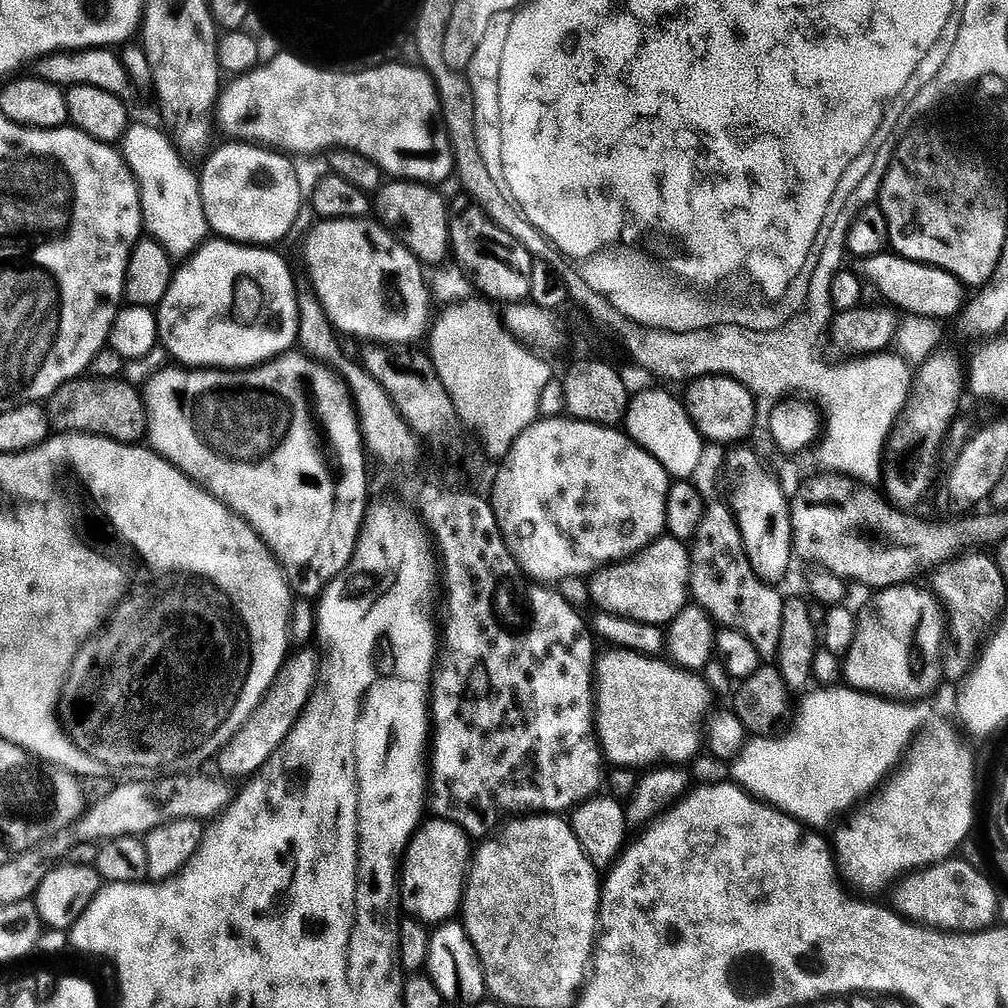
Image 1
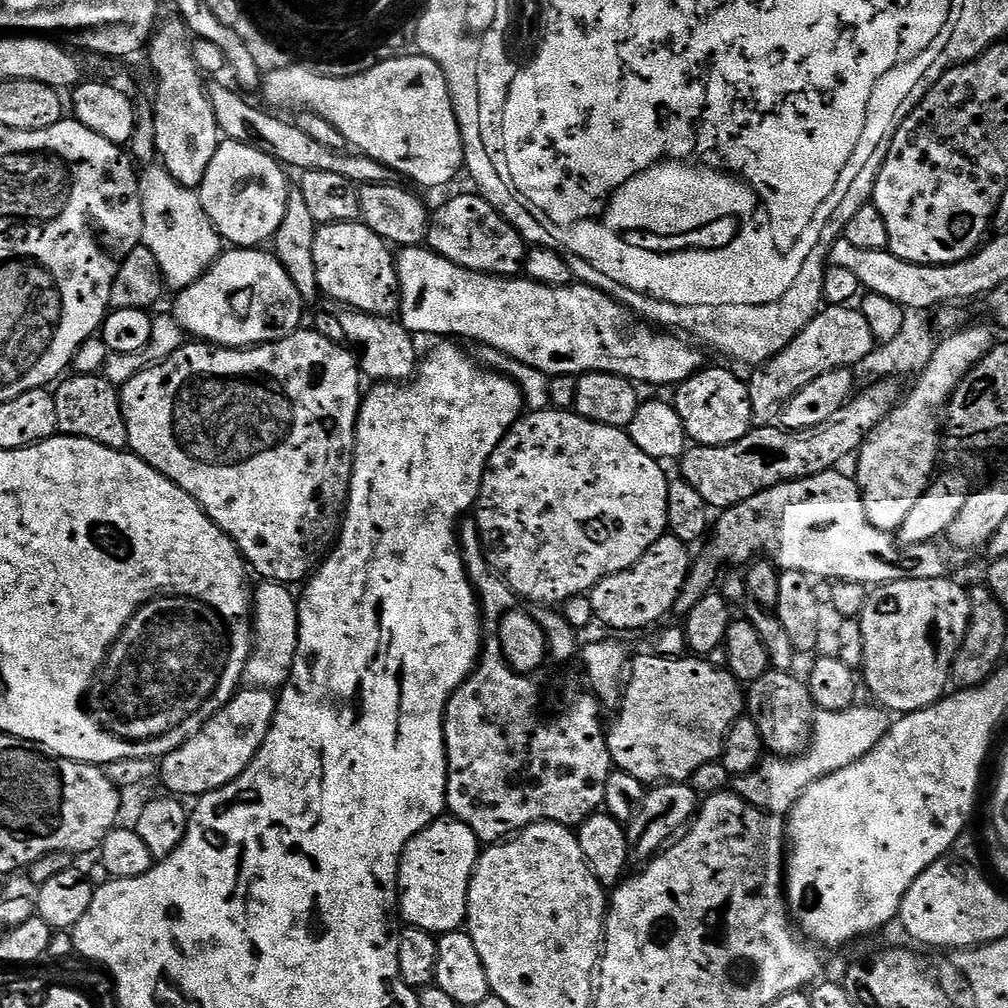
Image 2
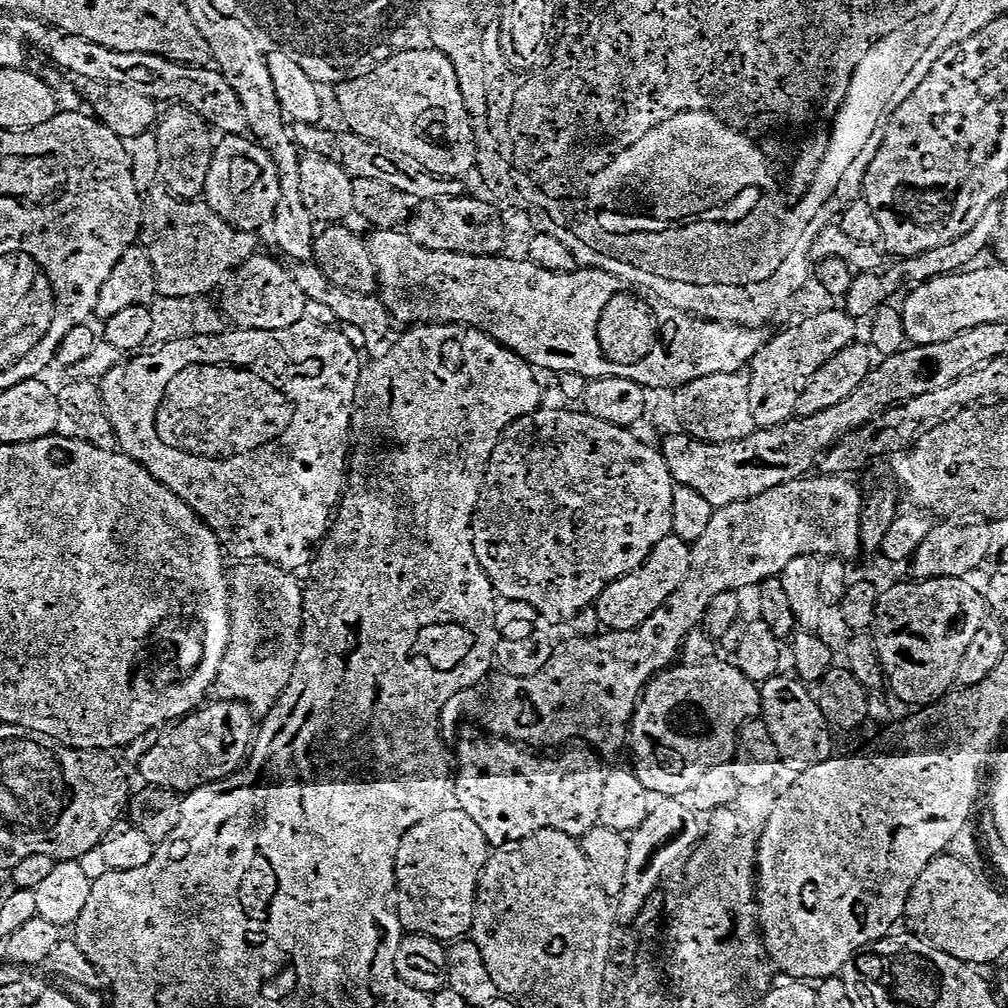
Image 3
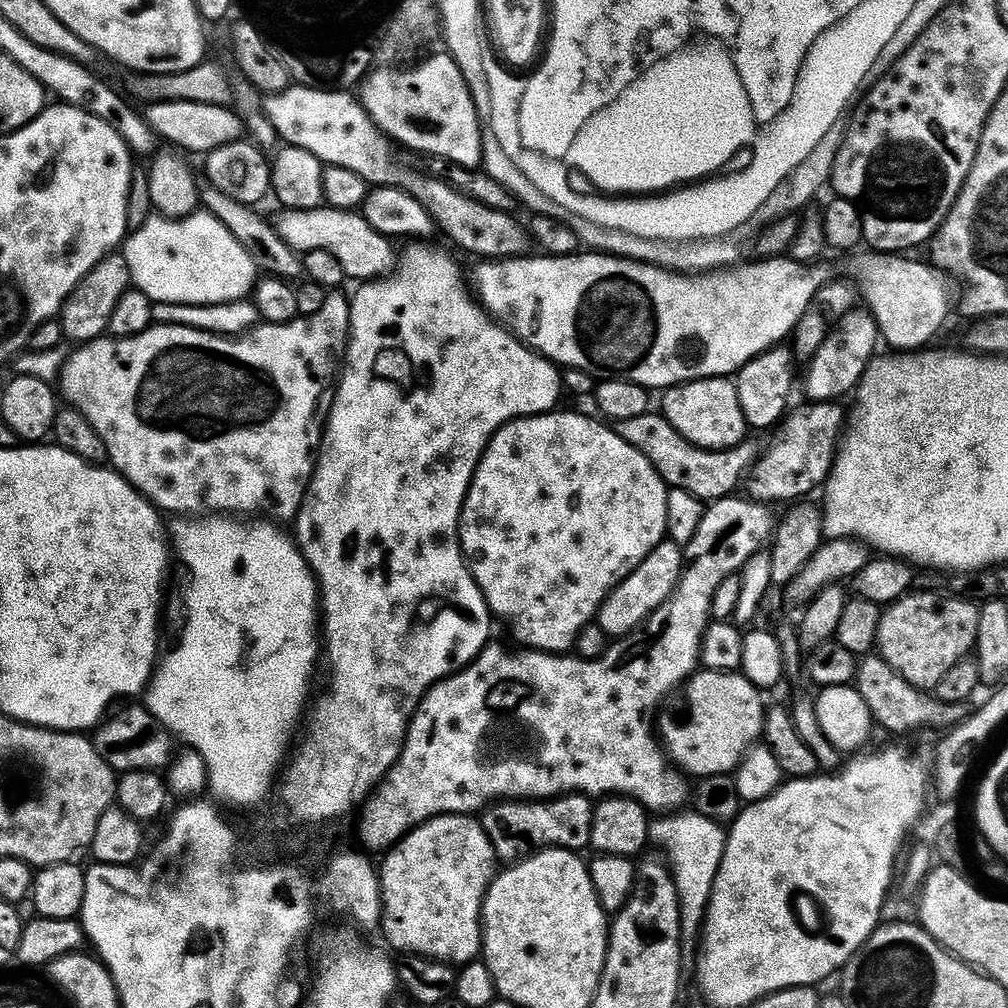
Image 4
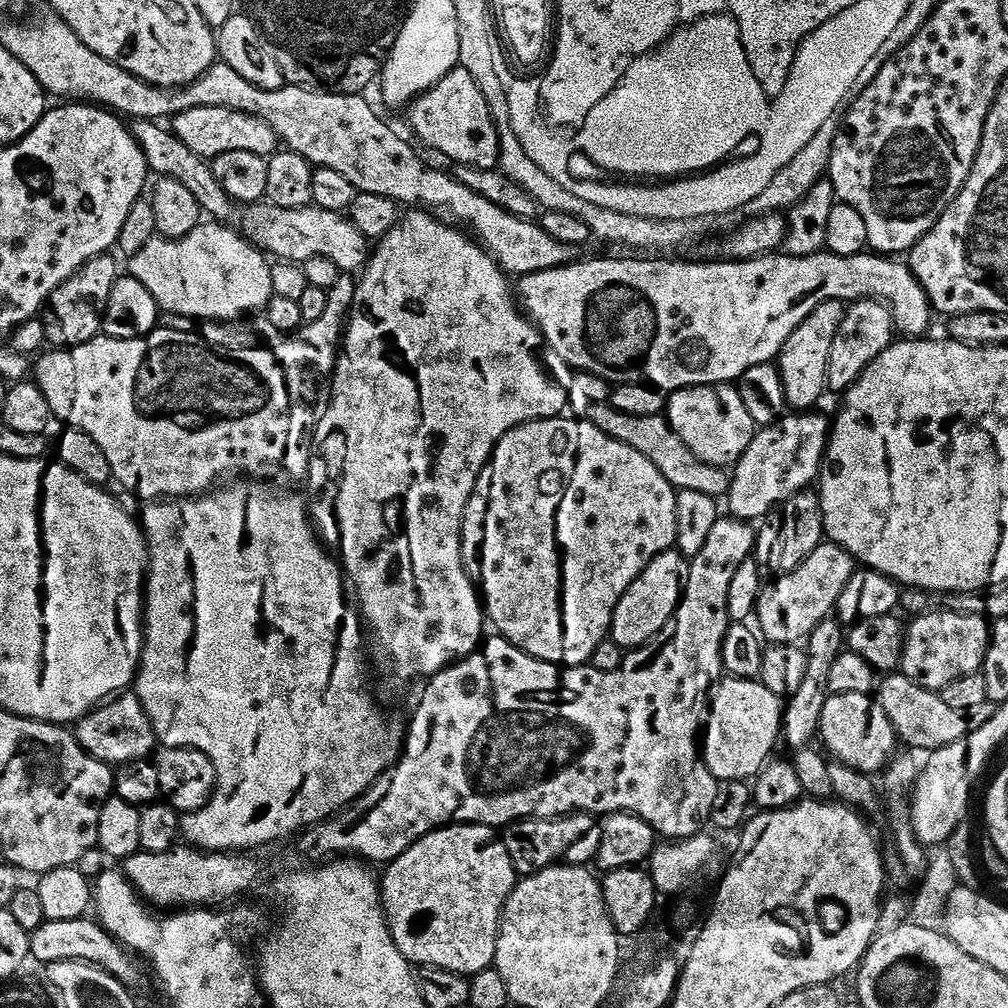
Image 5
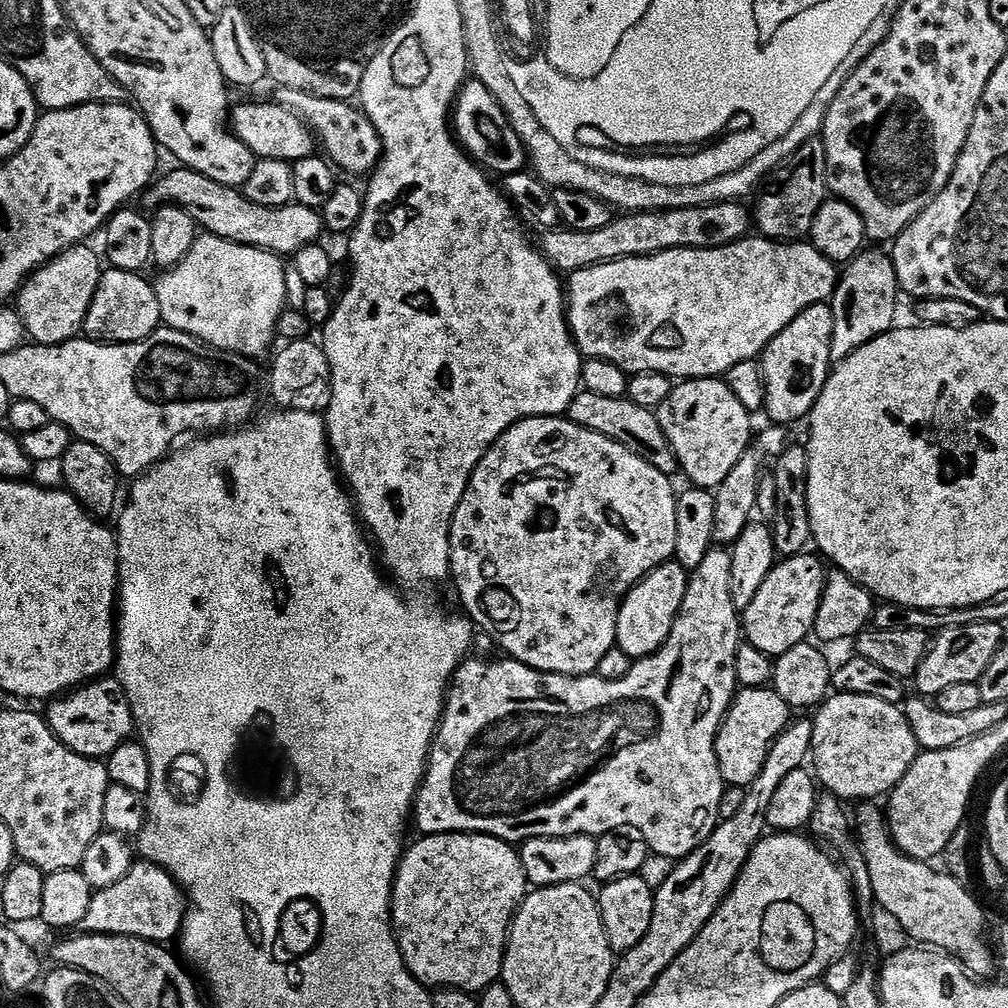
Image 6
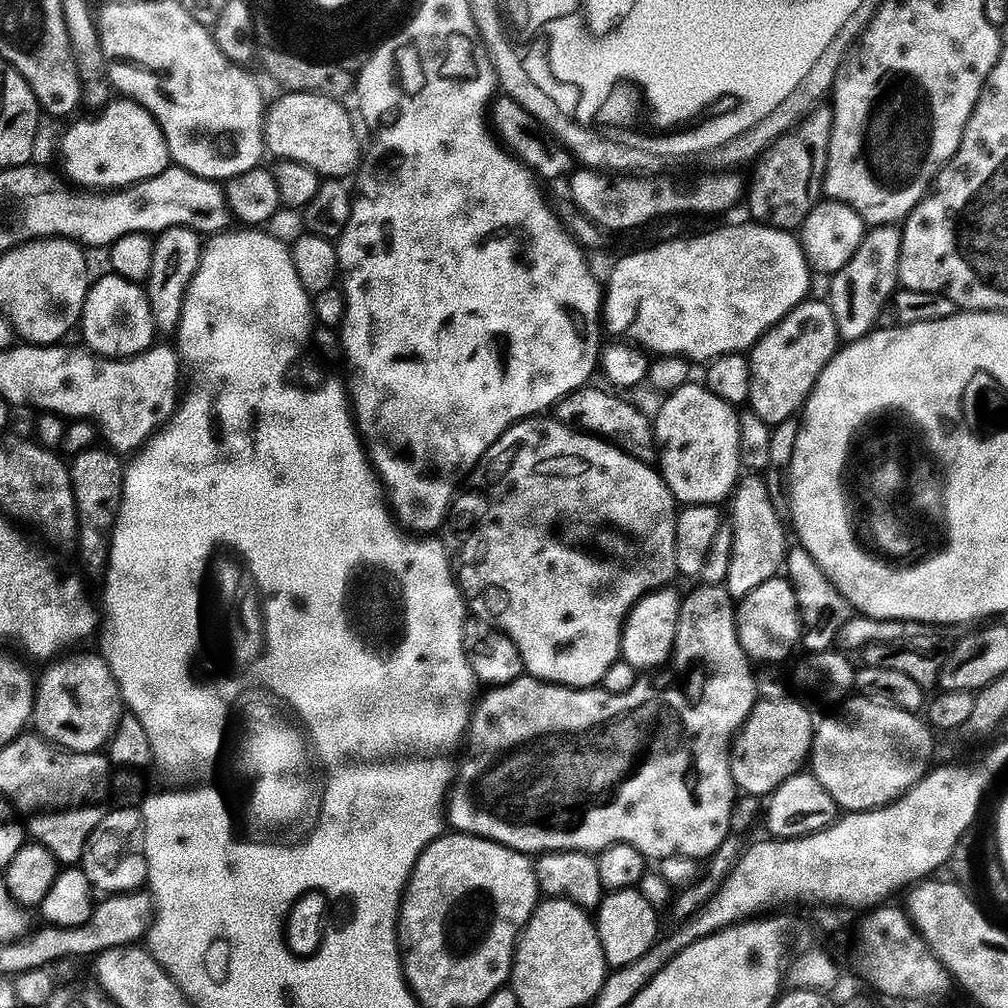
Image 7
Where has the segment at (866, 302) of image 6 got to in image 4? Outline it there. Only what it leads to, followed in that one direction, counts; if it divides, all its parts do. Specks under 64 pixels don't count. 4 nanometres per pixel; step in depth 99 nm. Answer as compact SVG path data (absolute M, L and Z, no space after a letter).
M853 310L838 320L831 329L818 354L807 365L808 381L804 388L808 391L807 399L812 402L836 402L847 394L855 393L864 371L877 355L876 343L881 343L882 333L876 325L876 317L867 310Z

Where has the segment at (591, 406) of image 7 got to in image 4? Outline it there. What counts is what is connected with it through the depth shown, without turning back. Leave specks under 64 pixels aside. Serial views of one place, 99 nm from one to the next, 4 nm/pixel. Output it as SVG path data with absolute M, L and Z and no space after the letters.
M649 414L638 418L626 418L615 421L616 433L634 450L646 454L646 458L658 470L665 484L675 486L694 494L699 500L715 502L731 497L736 487L745 483L755 463L762 455L762 448L751 442L745 442L723 450L699 448L690 443L663 414Z

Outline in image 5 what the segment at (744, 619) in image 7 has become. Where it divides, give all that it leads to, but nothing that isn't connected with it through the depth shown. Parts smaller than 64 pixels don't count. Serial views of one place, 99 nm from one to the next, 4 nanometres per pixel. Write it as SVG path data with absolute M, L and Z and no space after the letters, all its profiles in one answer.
M825 542L802 562L793 572L777 575L772 585L765 587L760 593L760 602L756 605L755 619L760 619L759 631L765 641L773 645L799 645L807 641L813 629L827 619L836 607L842 590L846 590L846 582L858 571L858 561L842 546Z

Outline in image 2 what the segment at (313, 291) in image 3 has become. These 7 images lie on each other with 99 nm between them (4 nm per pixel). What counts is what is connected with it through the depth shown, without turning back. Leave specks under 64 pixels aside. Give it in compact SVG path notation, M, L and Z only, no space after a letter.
M344 308L340 310L338 324L349 344L358 344L358 363L361 375L372 379L372 382L404 382L415 375L415 369L420 360L416 350L413 333L408 332L404 324L393 317L376 316L357 309Z

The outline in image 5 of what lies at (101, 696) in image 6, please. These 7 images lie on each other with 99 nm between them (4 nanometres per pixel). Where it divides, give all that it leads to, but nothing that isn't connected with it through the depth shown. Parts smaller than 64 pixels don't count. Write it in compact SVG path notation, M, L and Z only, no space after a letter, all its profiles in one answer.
M120 694L85 714L75 725L77 742L94 758L109 766L147 760L157 751L158 741L142 702L134 694Z

